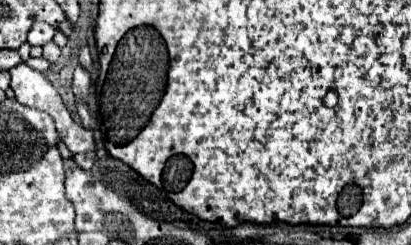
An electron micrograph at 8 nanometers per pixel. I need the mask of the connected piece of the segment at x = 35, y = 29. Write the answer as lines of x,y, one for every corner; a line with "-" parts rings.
35,22
35,24
31,26
31,30
29,30
27,42
29,42
31,46
43,46
43,44
47,44
47,42
53,40
55,32
57,32
57,30
55,30
53,26
49,26
49,24
45,24
45,22

